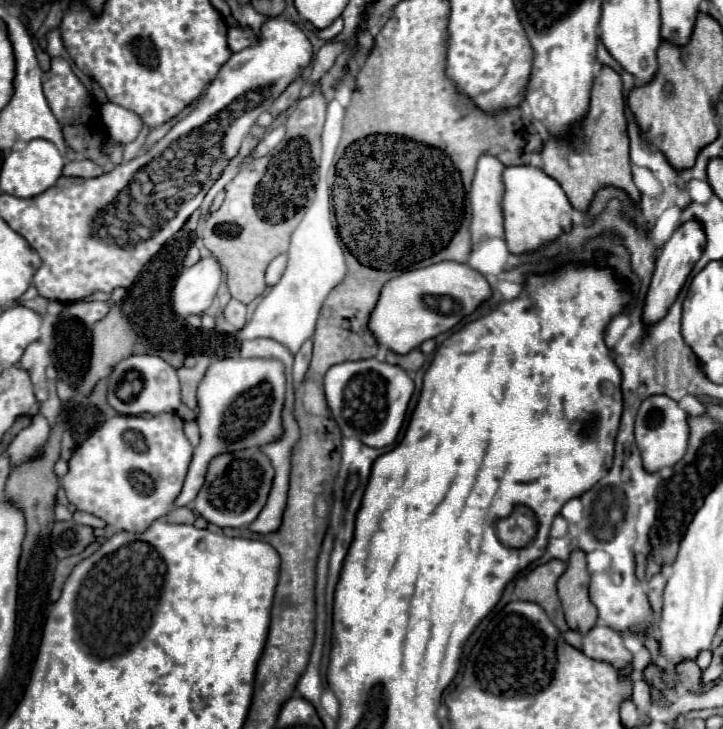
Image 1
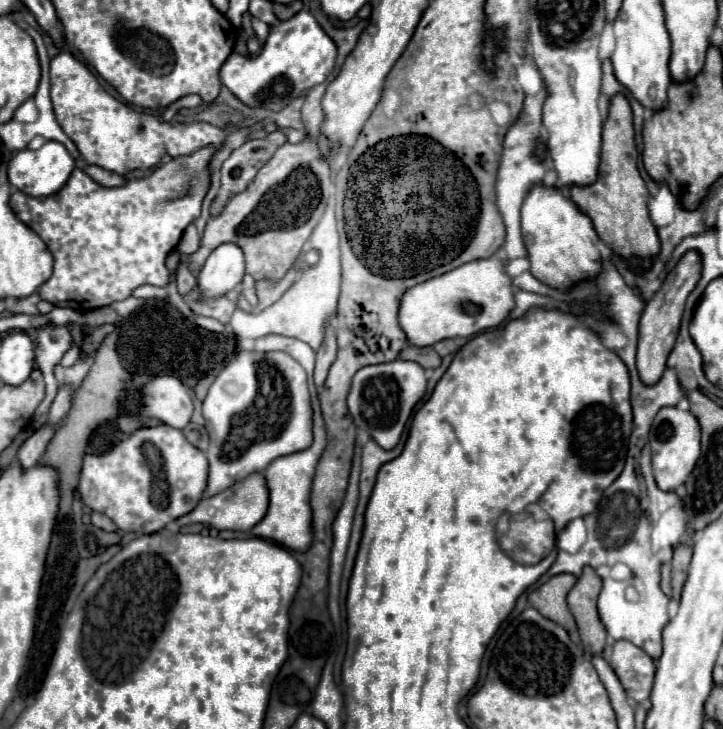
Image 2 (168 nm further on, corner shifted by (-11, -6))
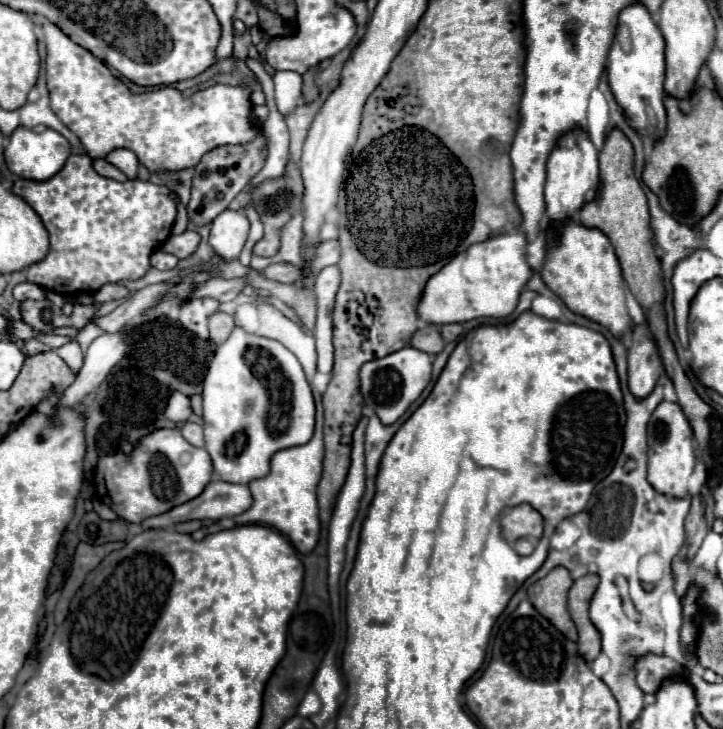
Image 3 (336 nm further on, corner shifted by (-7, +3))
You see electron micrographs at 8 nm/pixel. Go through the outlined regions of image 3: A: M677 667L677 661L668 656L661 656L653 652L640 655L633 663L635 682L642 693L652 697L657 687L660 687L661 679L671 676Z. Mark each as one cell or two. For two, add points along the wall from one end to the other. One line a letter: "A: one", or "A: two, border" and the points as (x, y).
A: one

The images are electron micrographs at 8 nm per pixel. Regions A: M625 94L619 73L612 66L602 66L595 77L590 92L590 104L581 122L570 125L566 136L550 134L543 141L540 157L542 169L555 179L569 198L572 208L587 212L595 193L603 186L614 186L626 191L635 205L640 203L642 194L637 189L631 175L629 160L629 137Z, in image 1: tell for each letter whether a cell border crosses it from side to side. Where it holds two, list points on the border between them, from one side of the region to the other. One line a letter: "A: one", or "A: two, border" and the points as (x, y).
A: one

